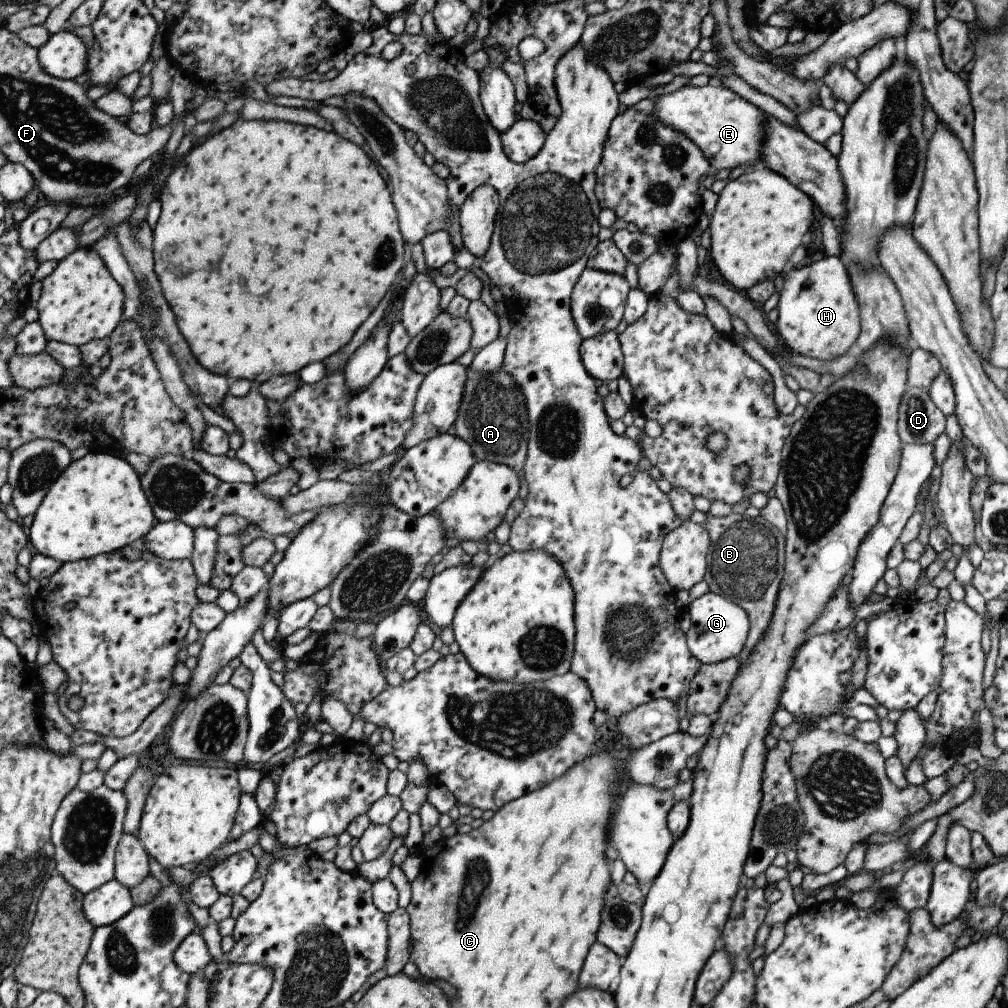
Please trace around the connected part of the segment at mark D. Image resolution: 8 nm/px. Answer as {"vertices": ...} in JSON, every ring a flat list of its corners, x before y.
{"vertices":[[906,386,898,406,896,427,903,445,932,443,945,428,945,416,933,404,926,389]]}

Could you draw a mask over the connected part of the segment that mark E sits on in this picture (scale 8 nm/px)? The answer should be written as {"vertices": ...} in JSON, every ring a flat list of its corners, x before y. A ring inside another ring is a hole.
{"vertices":[[710,81,702,87,687,84,655,99,650,115,668,127,685,133,716,172,721,168,733,170,737,166,746,166,746,171,757,166,765,167,760,155,764,112,719,82]]}

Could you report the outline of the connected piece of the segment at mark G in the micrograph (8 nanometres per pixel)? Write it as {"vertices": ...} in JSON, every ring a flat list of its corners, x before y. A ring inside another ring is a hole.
{"vertices":[[707,591,685,608,690,616,690,626,684,633,686,645,697,661,710,665,730,658,737,658,748,635,748,616,733,600]]}

